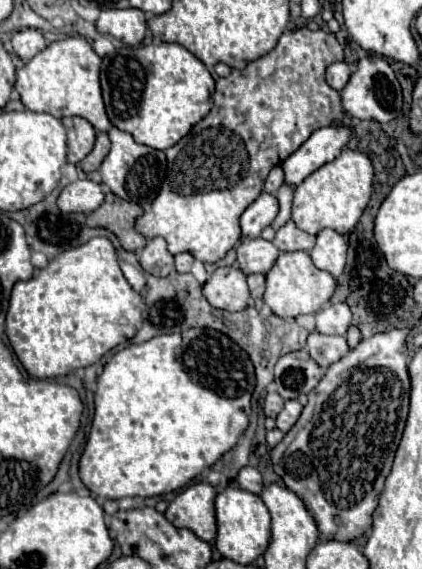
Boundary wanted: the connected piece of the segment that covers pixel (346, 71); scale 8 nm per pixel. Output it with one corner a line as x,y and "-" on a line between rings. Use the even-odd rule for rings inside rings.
344,61
332,63
332,65
326,69
326,81
328,81
328,85
330,85
332,89
336,89
336,91
340,91
340,89
348,83
350,75
352,75
352,71
350,71
348,63
344,63

